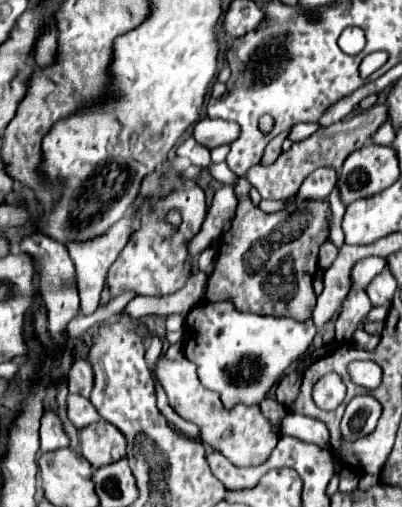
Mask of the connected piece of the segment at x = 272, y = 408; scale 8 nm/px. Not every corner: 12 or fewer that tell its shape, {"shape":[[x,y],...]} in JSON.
{"shape":[[274,399],[260,403],[262,415],[272,423],[276,435],[280,435],[284,407]]}

